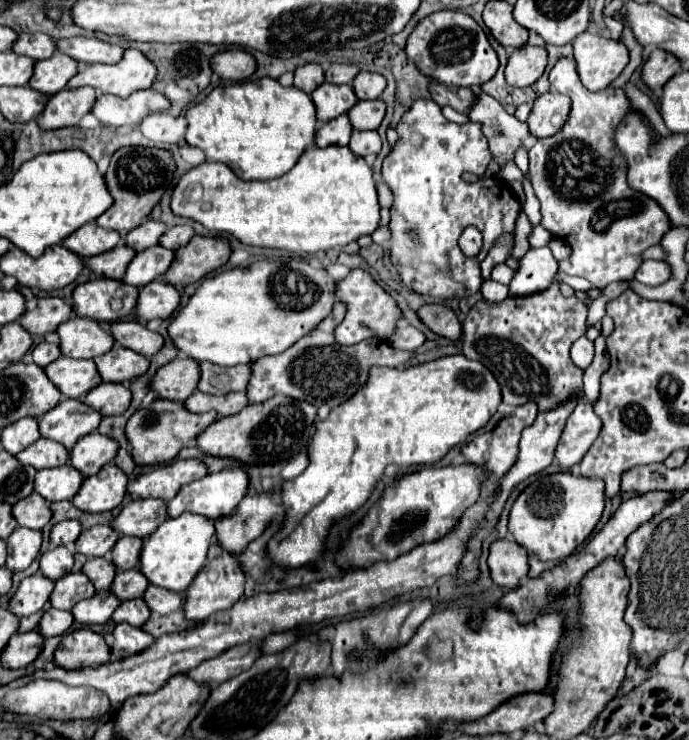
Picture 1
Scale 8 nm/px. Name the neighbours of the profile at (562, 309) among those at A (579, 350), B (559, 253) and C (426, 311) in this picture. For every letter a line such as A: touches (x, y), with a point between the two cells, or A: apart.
A: touches (570, 355)
B: apart
C: touches (461, 331)

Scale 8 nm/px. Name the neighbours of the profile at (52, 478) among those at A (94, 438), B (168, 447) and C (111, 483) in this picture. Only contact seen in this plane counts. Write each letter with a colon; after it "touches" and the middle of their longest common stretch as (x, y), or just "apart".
A: touches (76, 469)
B: apart
C: touches (78, 489)

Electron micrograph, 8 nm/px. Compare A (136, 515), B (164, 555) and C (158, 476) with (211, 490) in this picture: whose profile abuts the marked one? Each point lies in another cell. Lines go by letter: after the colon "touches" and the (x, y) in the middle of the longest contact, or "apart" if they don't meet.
A: touches (166, 509)
B: touches (192, 512)
C: touches (184, 485)

